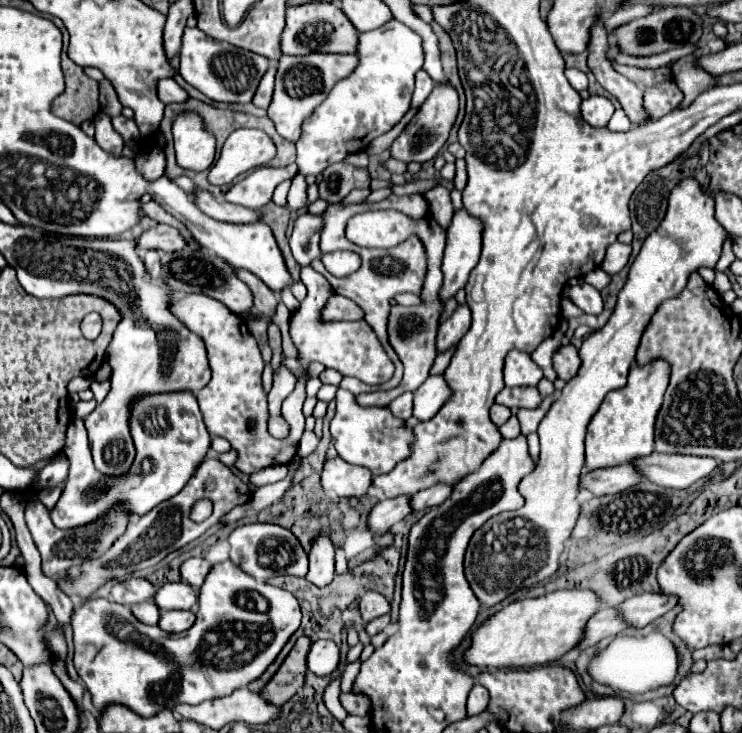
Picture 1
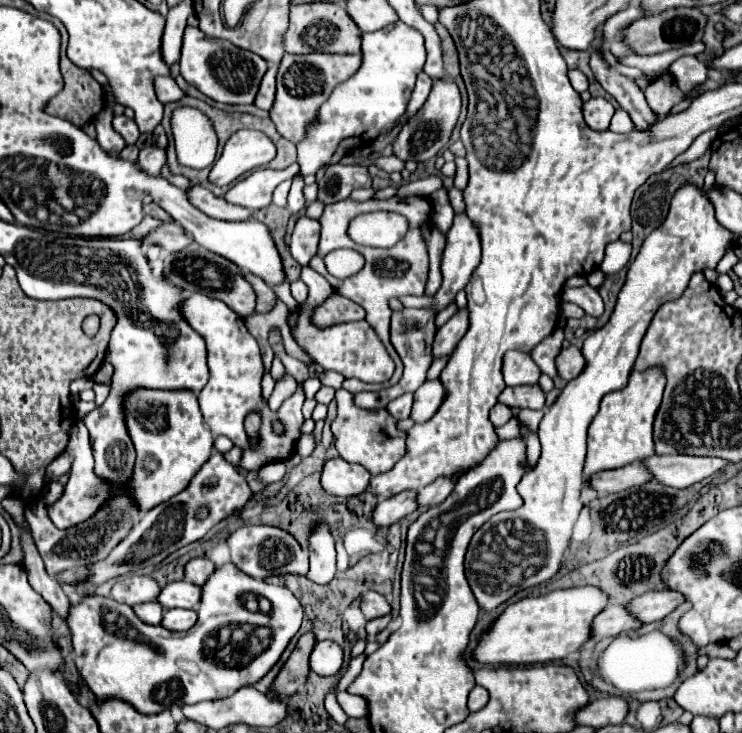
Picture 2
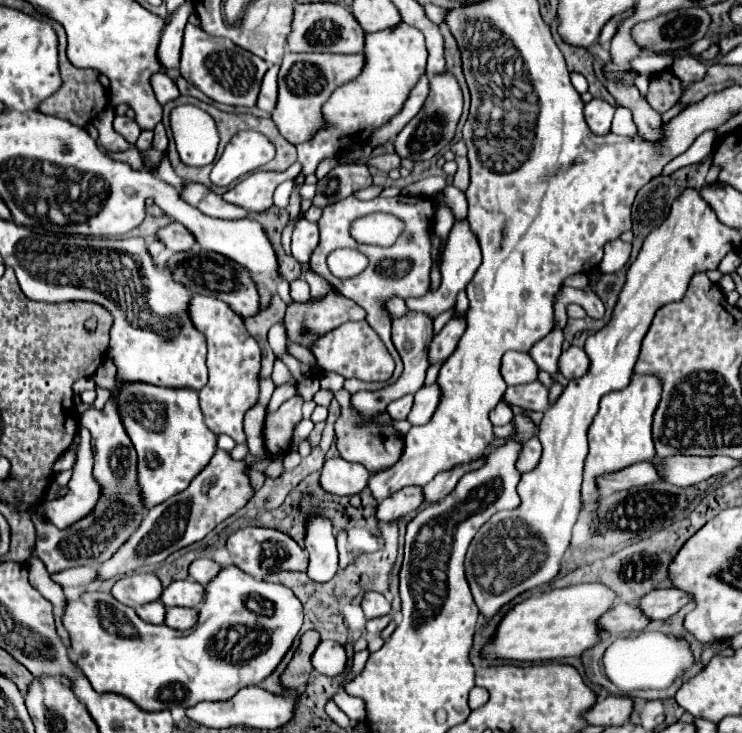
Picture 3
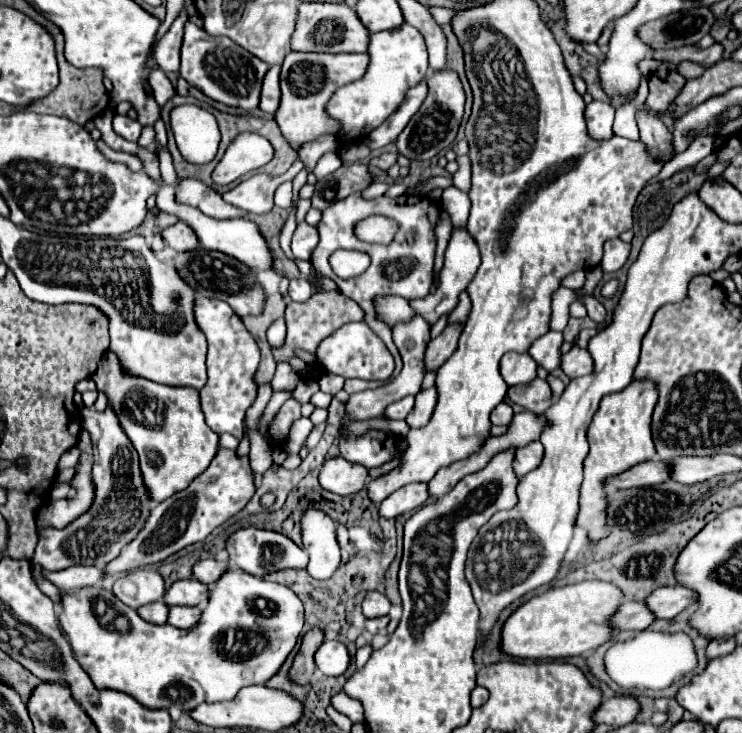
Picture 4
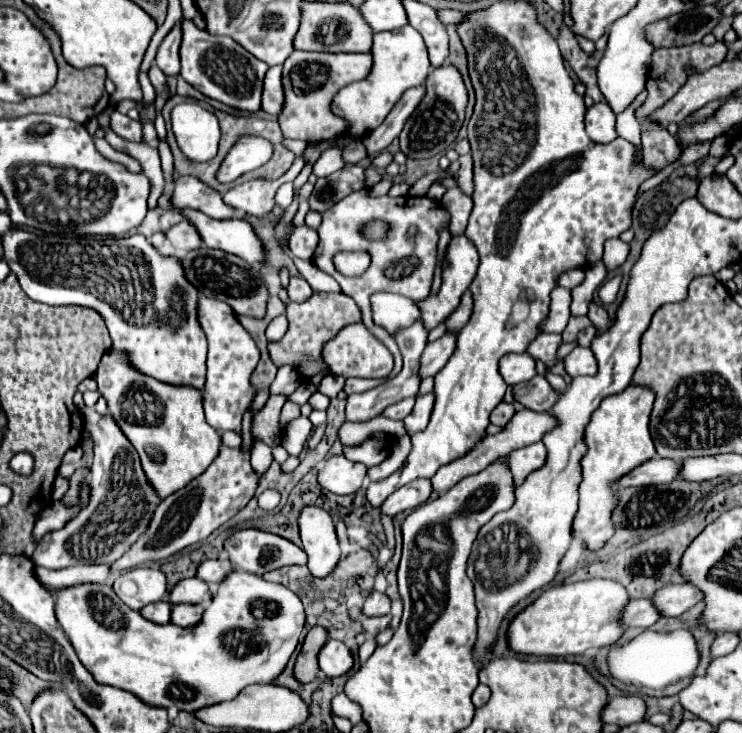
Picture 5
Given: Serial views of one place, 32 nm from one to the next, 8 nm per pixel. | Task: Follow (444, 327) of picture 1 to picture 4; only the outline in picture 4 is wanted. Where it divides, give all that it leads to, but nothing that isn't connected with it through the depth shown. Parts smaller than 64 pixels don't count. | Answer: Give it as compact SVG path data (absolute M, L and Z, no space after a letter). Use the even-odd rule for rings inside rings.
M448 324L444 328L444 332L428 344L426 358L424 358L426 370L438 370L452 356L452 352L458 346L458 338L460 338L462 328L464 328L464 324Z

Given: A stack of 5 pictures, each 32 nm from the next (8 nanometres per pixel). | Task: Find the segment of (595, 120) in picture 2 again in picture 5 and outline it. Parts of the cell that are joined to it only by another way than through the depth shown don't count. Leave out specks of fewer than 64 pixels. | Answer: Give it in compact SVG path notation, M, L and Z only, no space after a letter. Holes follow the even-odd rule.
M596 102L586 110L586 132L594 142L606 144L616 138L614 130L614 112L606 102Z

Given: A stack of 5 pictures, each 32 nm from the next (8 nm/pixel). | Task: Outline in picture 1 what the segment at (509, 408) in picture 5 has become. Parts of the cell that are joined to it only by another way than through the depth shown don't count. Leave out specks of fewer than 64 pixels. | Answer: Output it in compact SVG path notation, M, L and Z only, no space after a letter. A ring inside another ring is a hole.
M494 404L492 408L490 408L490 418L492 418L492 422L496 424L496 426L502 426L508 418L510 418L510 408L506 408L506 406L500 406L500 404Z

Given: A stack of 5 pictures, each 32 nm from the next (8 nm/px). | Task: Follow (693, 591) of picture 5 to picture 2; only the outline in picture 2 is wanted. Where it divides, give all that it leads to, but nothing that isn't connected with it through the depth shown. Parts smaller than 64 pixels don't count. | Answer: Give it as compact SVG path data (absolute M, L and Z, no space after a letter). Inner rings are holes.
M662 590L662 592L646 592L644 596L630 600L626 606L628 606L628 612L632 612L636 620L640 620L640 624L650 624L650 622L662 620L682 602L684 598L678 592Z

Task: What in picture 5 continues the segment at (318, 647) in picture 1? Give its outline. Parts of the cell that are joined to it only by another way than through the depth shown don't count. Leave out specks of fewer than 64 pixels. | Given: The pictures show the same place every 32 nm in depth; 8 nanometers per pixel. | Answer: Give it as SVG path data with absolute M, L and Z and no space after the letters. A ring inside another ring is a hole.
M328 640L328 644L324 644L324 648L320 650L318 656L318 664L320 670L326 676L342 676L352 668L352 654L348 650L348 646L340 640Z

